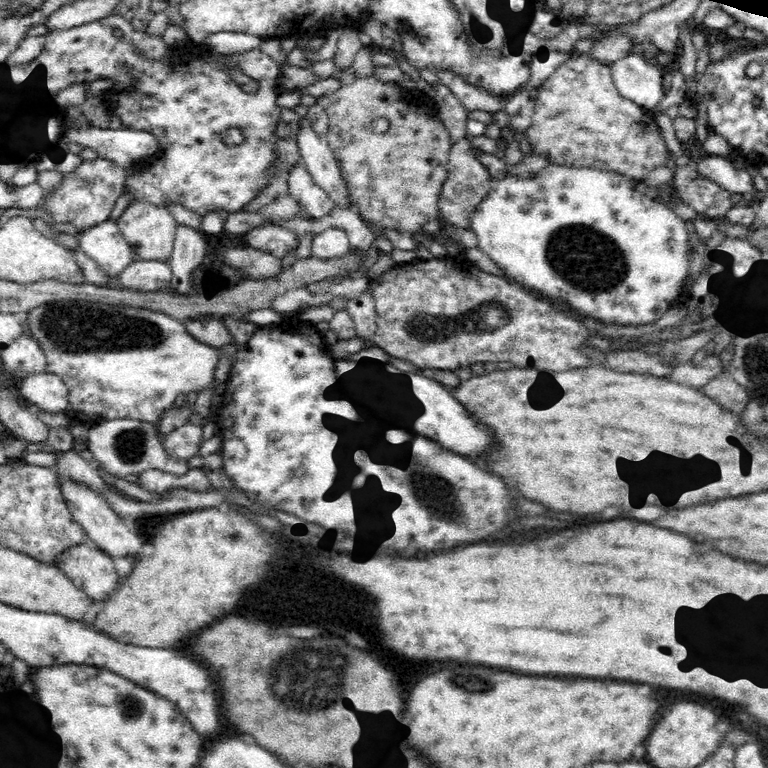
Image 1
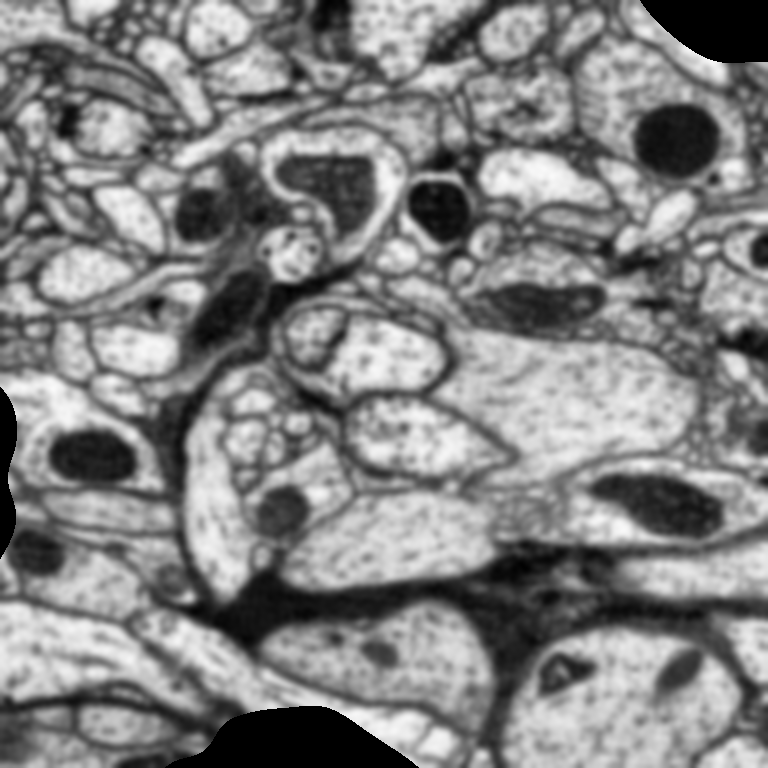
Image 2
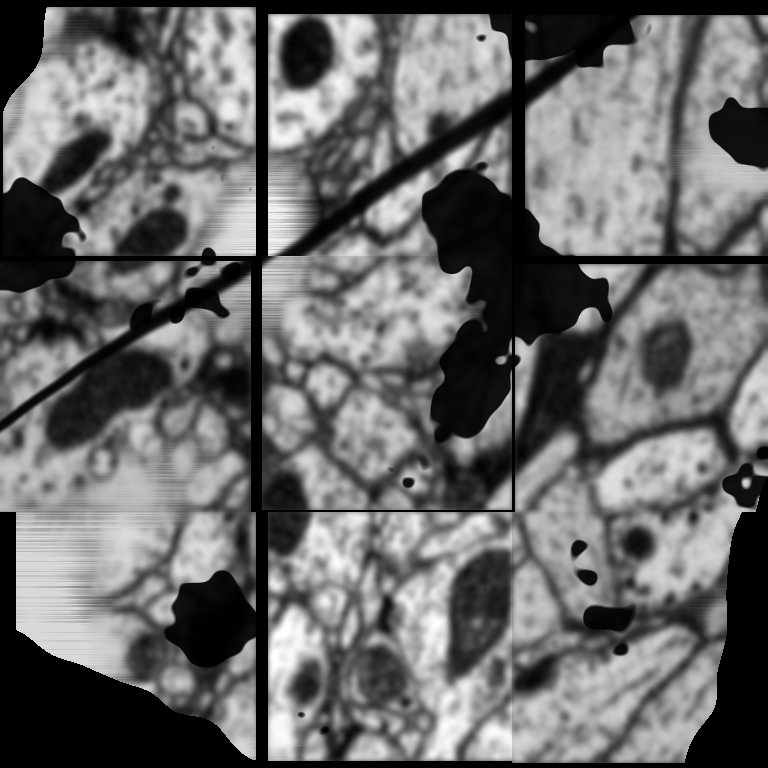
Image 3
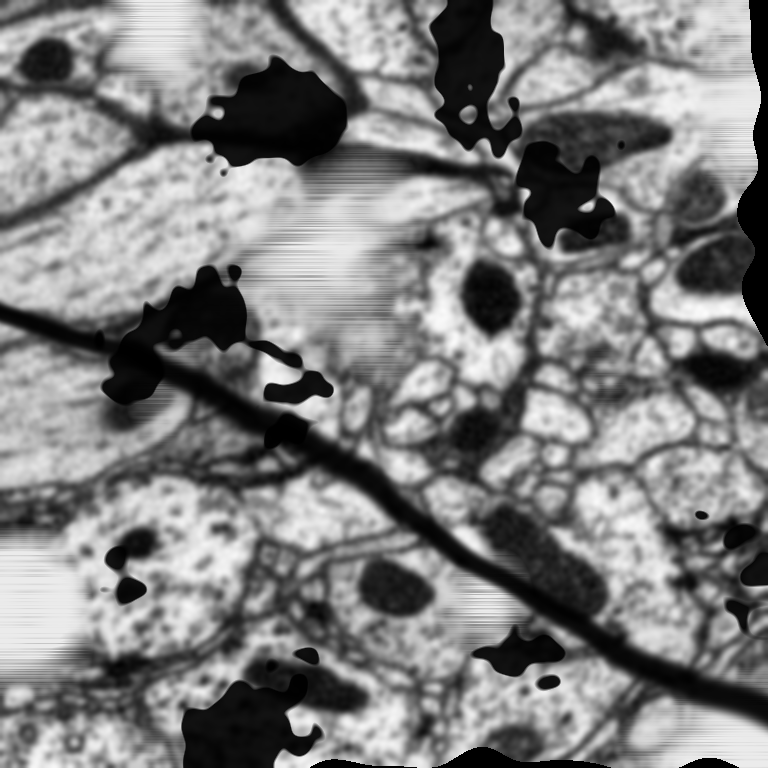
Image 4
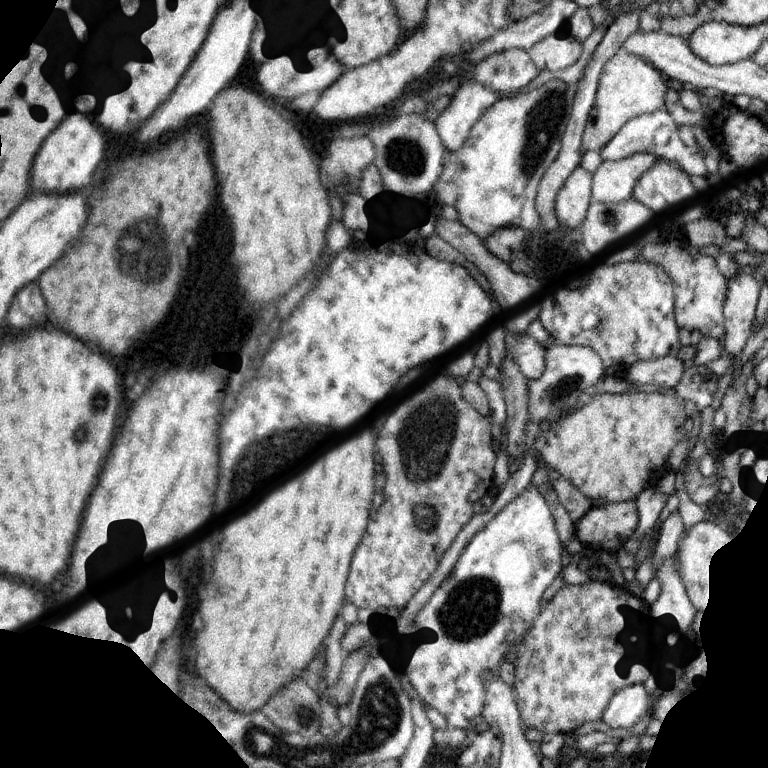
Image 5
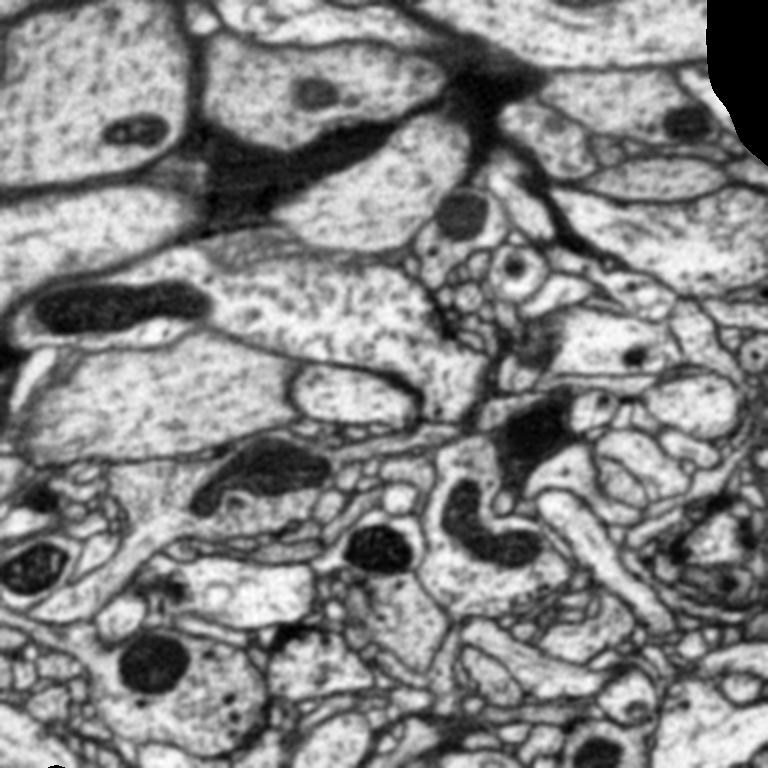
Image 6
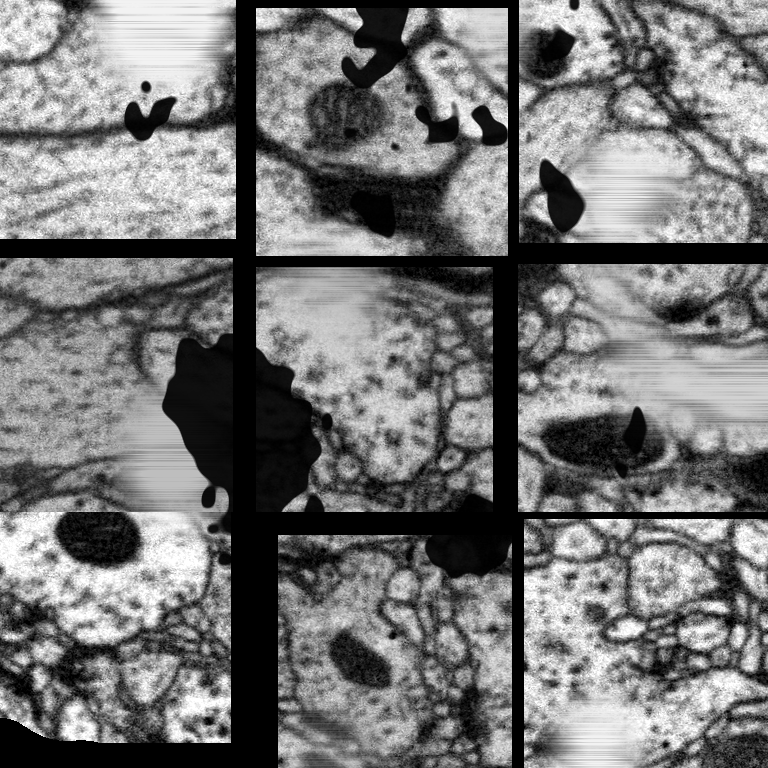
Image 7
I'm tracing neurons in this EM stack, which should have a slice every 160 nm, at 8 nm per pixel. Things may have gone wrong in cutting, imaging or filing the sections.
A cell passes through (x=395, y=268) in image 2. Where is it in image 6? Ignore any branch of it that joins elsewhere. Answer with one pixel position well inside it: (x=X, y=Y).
(x=400, y=499)

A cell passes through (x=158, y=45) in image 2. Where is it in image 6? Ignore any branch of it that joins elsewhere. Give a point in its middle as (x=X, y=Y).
(x=587, y=534)

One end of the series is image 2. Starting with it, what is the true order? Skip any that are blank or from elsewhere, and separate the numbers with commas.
2, 6, 5, 1, 7, 3, 4

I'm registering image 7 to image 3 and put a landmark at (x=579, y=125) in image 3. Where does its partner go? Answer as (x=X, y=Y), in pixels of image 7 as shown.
(x=116, y=226)

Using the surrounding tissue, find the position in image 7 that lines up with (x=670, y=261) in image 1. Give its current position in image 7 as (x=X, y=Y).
(x=24, y=546)

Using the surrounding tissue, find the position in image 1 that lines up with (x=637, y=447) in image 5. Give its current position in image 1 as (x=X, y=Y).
(x=380, y=130)

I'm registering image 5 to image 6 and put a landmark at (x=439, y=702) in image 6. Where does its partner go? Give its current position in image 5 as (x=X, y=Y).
(x=716, y=438)

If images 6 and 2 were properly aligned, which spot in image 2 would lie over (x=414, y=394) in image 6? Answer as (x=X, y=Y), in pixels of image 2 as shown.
(x=366, y=345)

